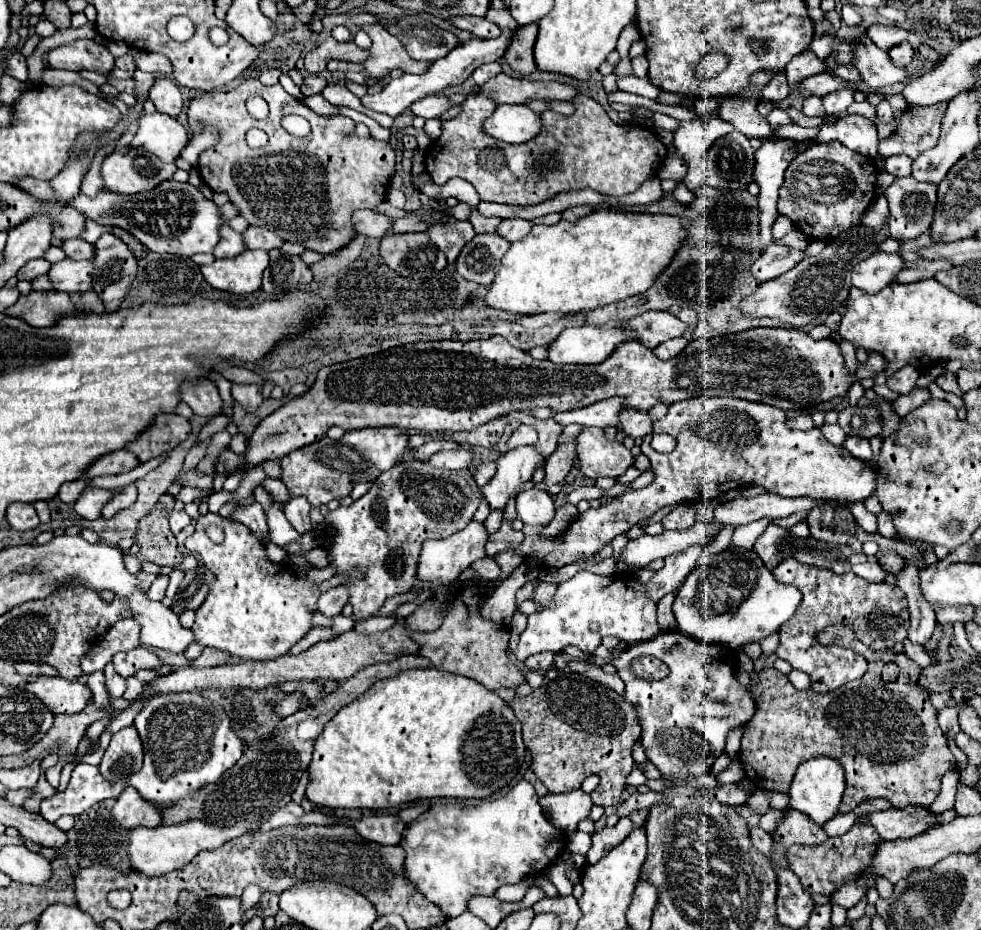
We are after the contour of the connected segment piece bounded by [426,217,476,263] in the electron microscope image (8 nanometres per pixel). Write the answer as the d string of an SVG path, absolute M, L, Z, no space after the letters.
M448 217L430 225L426 235L448 257L448 263L454 263L462 245L466 245L466 241L470 241L476 233L468 221L458 221Z

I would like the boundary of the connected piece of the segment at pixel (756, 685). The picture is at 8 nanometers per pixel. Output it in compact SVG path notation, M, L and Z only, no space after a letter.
M832 625L826 627L816 635L818 643L830 645L833 638L838 643L842 638L848 638L848 647L858 655L864 655L870 661L868 675L860 677L858 681L846 683L834 691L828 693L816 693L814 689L798 691L784 673L776 669L762 669L762 671L752 671L752 685L750 693L754 701L758 703L758 711L754 713L752 721L748 723L748 729L742 737L742 751L740 751L740 763L744 767L744 773L748 781L754 787L762 789L772 789L772 791L782 791L788 793L788 787L792 783L792 777L798 769L800 763L818 757L838 757L840 765L844 767L846 775L846 791L842 797L840 813L848 813L856 809L866 797L884 797L888 799L894 807L902 805L930 805L938 793L940 793L940 779L948 769L954 769L956 761L954 755L948 749L946 737L940 731L936 723L936 709L930 703L930 697L926 695L924 689L916 685L916 675L920 673L920 667L910 661L906 655L896 655L900 661L900 677L894 683L882 681L882 665L886 663L886 657L892 661L892 651L872 651L870 647L862 645L855 637L855 633L844 625Z

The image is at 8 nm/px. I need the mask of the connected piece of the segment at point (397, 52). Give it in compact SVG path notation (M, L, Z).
M374 23L374 25L366 25L362 27L370 39L372 39L372 47L370 47L370 57L362 63L362 71L352 75L352 73L346 73L346 81L350 83L372 83L376 79L382 79L382 77L388 77L388 73L392 69L400 69L404 73L426 73L426 69L430 67L430 63L424 63L424 61L414 61L406 49L402 47L402 43L390 35L380 23Z

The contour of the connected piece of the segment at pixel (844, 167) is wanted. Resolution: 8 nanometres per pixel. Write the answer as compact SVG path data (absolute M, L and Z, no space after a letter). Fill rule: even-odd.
M840 141L820 143L800 153L786 169L778 197L778 213L788 217L808 239L834 239L840 231L860 225L864 211L874 201L874 161L850 151Z

